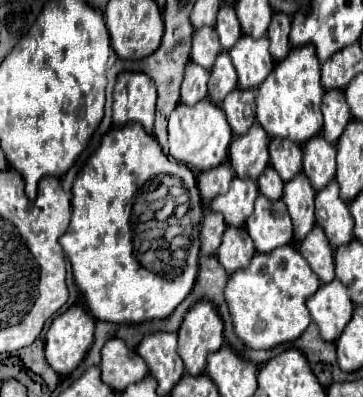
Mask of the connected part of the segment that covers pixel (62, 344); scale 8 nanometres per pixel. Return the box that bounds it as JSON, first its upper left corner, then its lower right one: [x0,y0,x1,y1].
[45,305,95,377]

